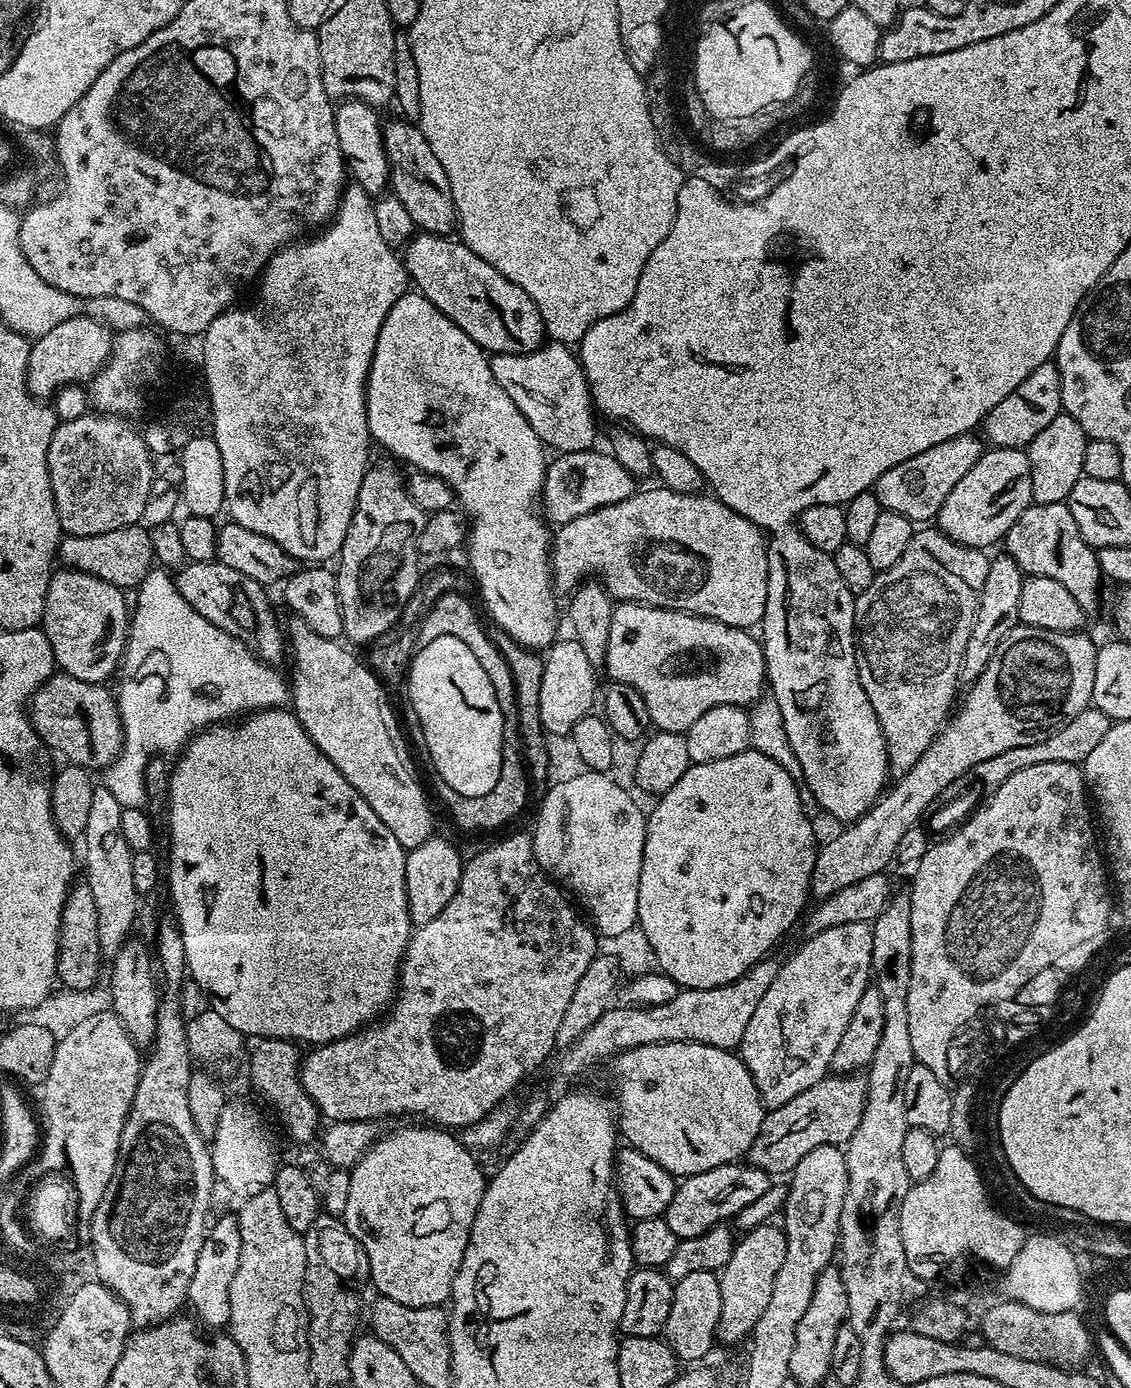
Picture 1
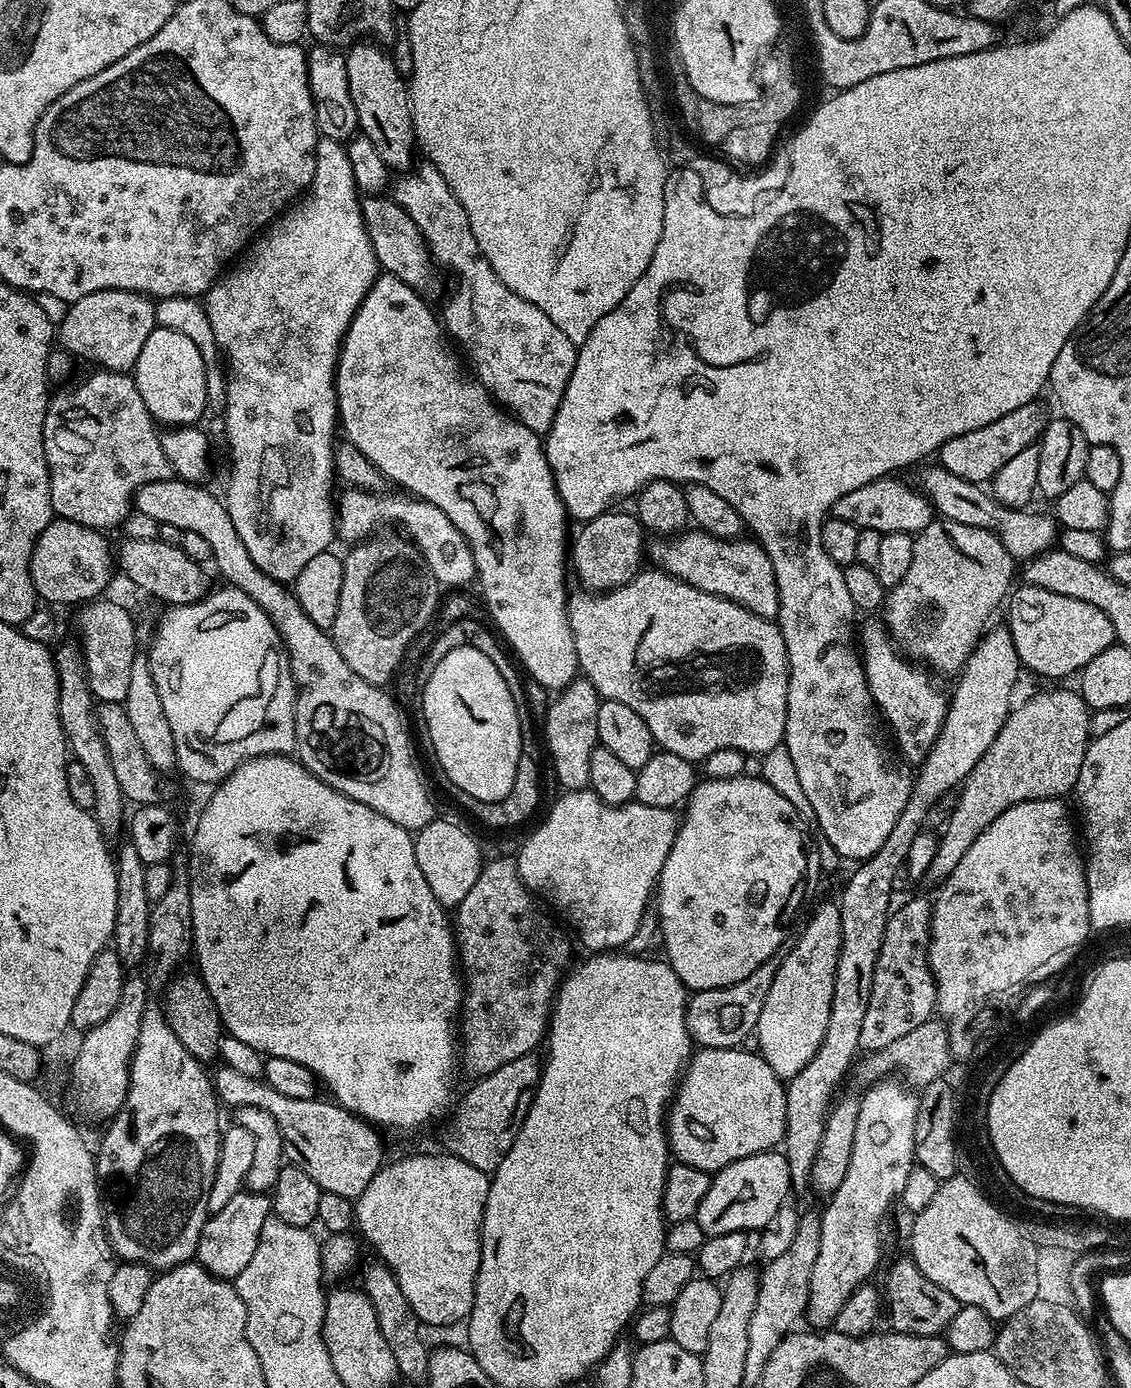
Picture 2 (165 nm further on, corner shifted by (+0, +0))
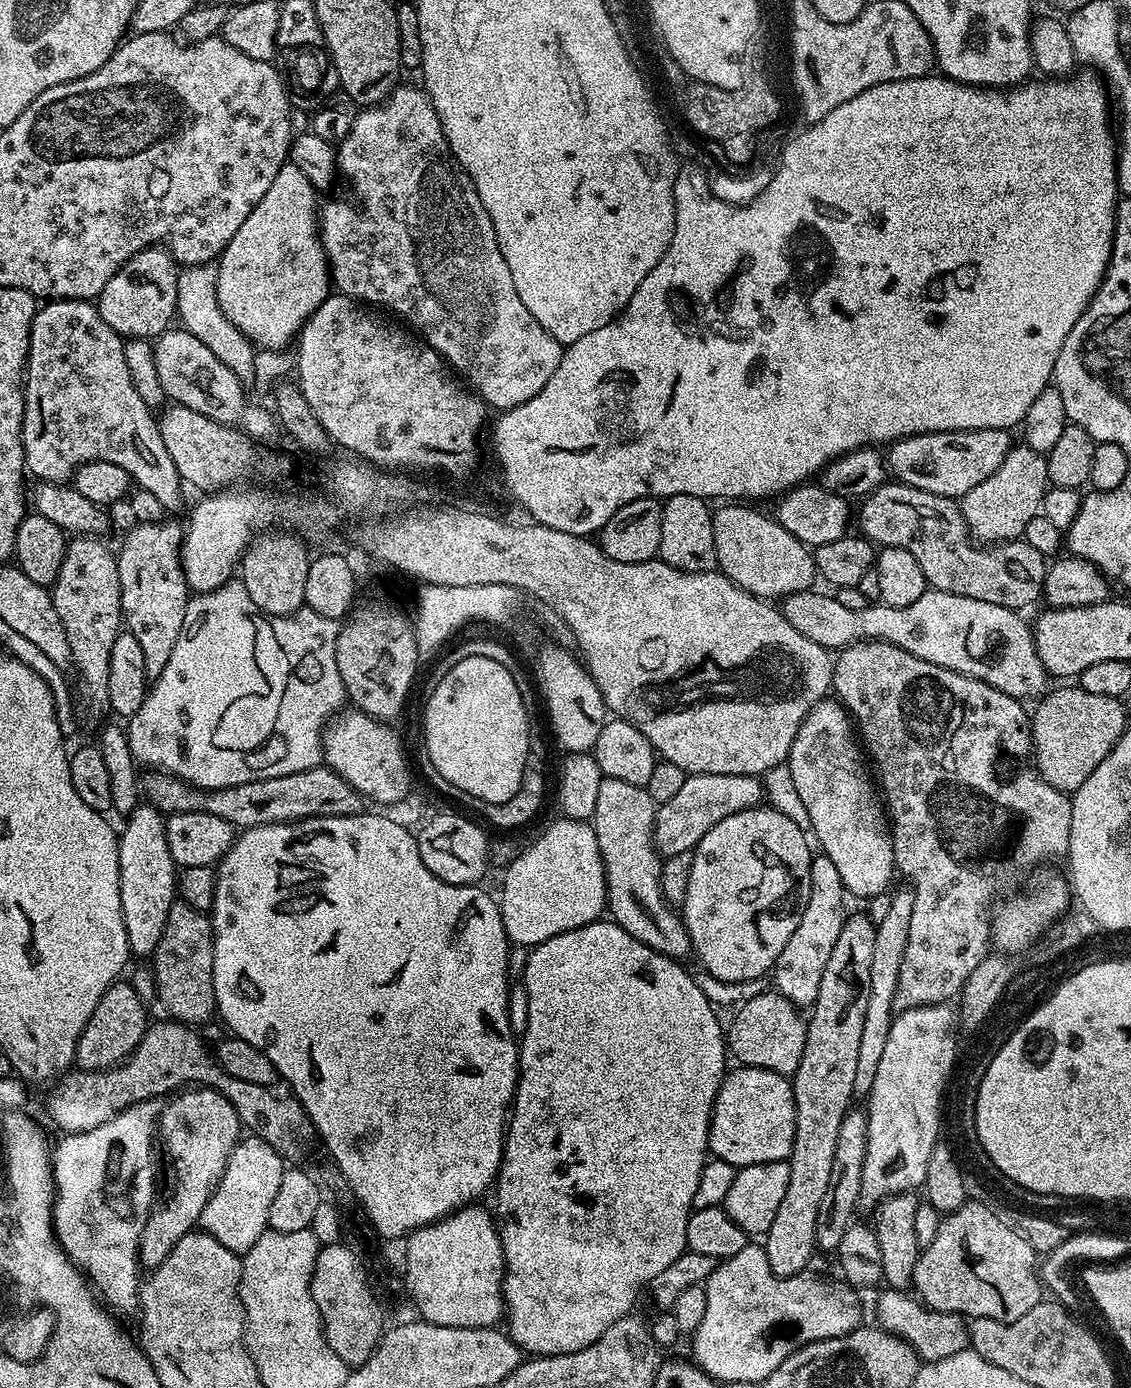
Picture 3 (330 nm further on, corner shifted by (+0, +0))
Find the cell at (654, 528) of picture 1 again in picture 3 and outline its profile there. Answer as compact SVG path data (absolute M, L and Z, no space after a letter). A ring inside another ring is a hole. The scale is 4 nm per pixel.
M929 590L922 594L922 598L910 602L910 606L869 602L866 610L846 610L846 606L842 606L835 595L823 596L822 593L815 592L795 592L783 597L782 611L786 622L790 622L798 634L810 638L810 642L818 642L818 646L839 650L859 640L885 640L914 654L914 658L926 658L926 662L934 662L934 666L946 666L946 670L958 670L962 674L978 678L1021 702L1027 701L1027 696L1039 697L1049 687L1050 677L1038 658L1029 621L1024 621L1020 617L1023 615L1015 608L994 606L994 602L978 602L978 598L966 598L962 594Z

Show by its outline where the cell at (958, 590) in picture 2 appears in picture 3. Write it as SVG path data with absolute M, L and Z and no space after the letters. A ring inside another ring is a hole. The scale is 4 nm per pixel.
M1013 446L1002 458L1002 466L986 478L986 482L978 482L974 490L970 490L965 496L959 497L960 513L964 519L964 527L977 541L980 542L1003 542L1005 540L1021 539L1026 530L1026 522L1030 518L1041 515L1044 506L1044 493L1048 491L1048 462L1045 453L1035 452L1027 446Z

